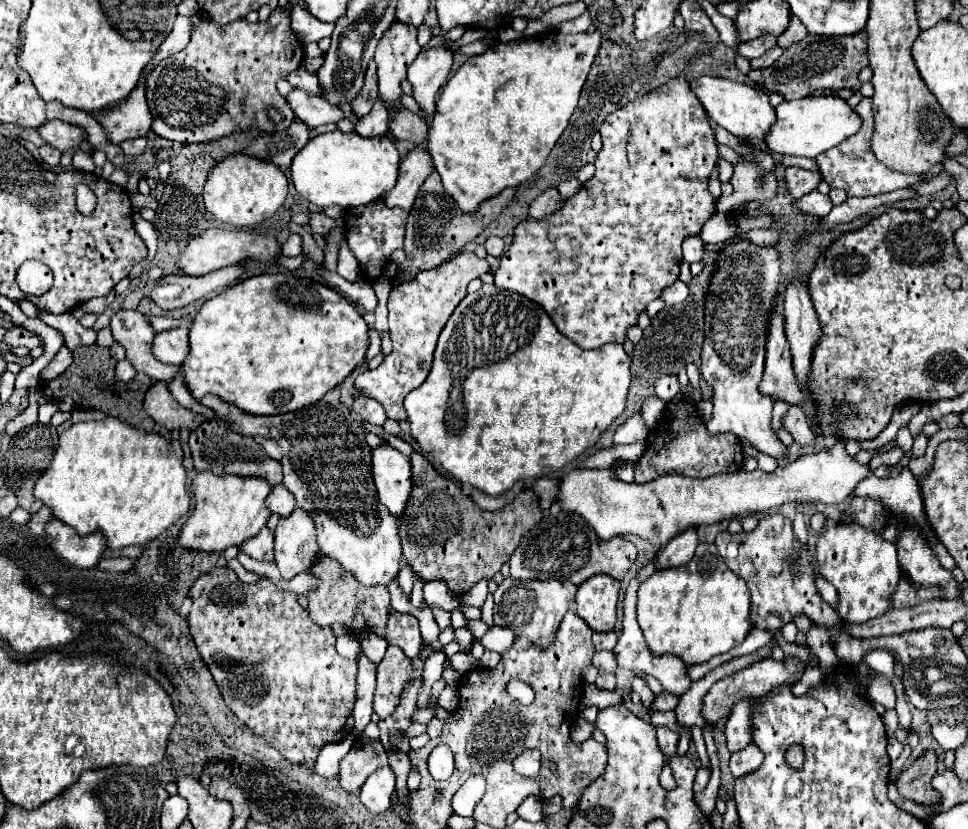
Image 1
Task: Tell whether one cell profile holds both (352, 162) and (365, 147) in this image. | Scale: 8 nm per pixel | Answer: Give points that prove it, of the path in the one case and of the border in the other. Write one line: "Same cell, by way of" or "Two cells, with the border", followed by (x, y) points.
Same cell, by way of (361, 156)

